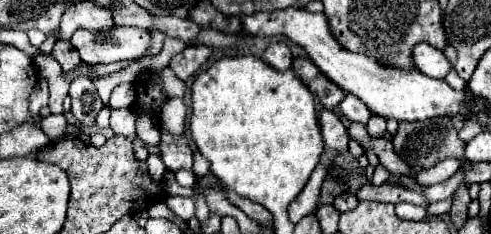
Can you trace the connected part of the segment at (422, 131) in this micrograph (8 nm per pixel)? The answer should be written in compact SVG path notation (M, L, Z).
M440 117L440 119L430 119L430 121L402 121L398 127L398 133L392 137L392 143L396 147L396 153L408 161L412 169L422 169L422 167L434 167L438 161L444 161L448 157L462 159L464 157L464 147L466 143L458 139L458 131L452 125L452 119Z

